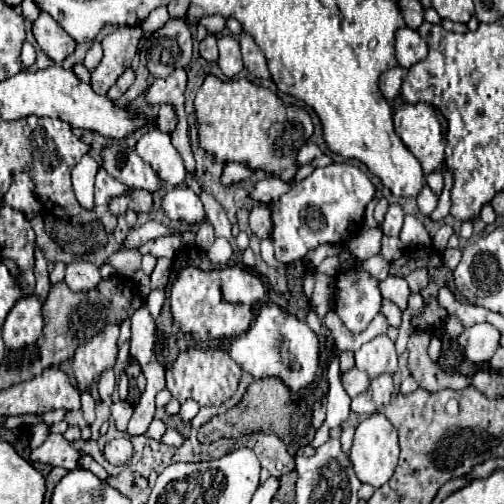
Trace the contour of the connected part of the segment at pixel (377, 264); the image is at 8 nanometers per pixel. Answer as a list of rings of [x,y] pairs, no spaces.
[[[374,255],[370,257],[364,267],[374,275],[380,281],[383,281],[388,276],[388,267],[390,267],[390,261],[386,261],[382,255]]]

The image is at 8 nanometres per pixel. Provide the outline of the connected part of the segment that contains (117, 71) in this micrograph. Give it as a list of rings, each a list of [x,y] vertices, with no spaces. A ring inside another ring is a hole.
[[[118,27],[114,33],[106,35],[102,41],[104,57],[100,65],[92,71],[90,85],[96,93],[106,95],[116,79],[130,67],[134,55],[138,53],[138,41],[142,37],[140,27]]]

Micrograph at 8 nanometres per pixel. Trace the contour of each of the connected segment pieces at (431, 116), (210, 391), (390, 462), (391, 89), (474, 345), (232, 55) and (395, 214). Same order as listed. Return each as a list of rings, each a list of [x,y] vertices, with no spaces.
[[[400,99],[394,107],[394,127],[398,137],[404,141],[404,145],[418,157],[424,173],[442,167],[448,125],[446,125],[446,117],[442,117],[442,113],[434,109],[434,105],[426,105],[424,101],[418,101],[418,105],[406,105],[406,101]]]
[[[182,351],[176,361],[172,363],[172,369],[166,371],[166,387],[180,403],[186,399],[194,399],[198,405],[220,405],[228,401],[240,381],[242,369],[228,357],[224,351]]]
[[[374,413],[374,415],[366,417],[364,421],[360,421],[360,425],[356,427],[356,433],[354,433],[350,461],[362,483],[370,483],[372,487],[382,487],[384,483],[388,483],[388,479],[392,477],[392,473],[396,469],[398,453],[400,453],[398,431],[390,425],[386,415]]]
[[[394,67],[394,69],[388,69],[382,73],[380,77],[380,91],[382,95],[388,99],[388,101],[394,101],[400,97],[400,87],[402,87],[402,79],[406,77],[408,69],[404,67]]]
[[[490,323],[472,325],[472,327],[462,331],[462,335],[458,337],[458,343],[462,345],[464,355],[470,361],[484,363],[484,361],[490,361],[490,357],[498,349],[500,331],[494,325],[490,325]]]
[[[220,37],[218,39],[218,49],[220,49],[220,59],[218,65],[226,77],[234,77],[242,71],[242,55],[240,55],[240,45],[234,37]]]
[[[392,203],[388,207],[388,213],[384,217],[384,223],[382,223],[382,231],[384,235],[398,235],[400,229],[402,229],[402,219],[404,219],[404,211],[398,203]]]

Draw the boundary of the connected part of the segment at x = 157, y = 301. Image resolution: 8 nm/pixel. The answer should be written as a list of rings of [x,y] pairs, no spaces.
[[[164,288],[152,290],[146,299],[146,306],[153,318],[158,312],[158,306],[163,306],[163,302],[165,301],[165,291]]]

